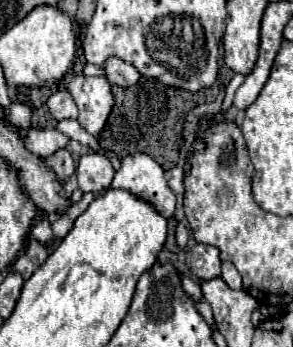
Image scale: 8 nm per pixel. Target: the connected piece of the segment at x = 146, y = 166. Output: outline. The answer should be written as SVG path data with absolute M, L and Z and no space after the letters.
M144 153L124 157L110 187L124 189L150 203L166 219L175 218L176 195L164 179L164 169Z

